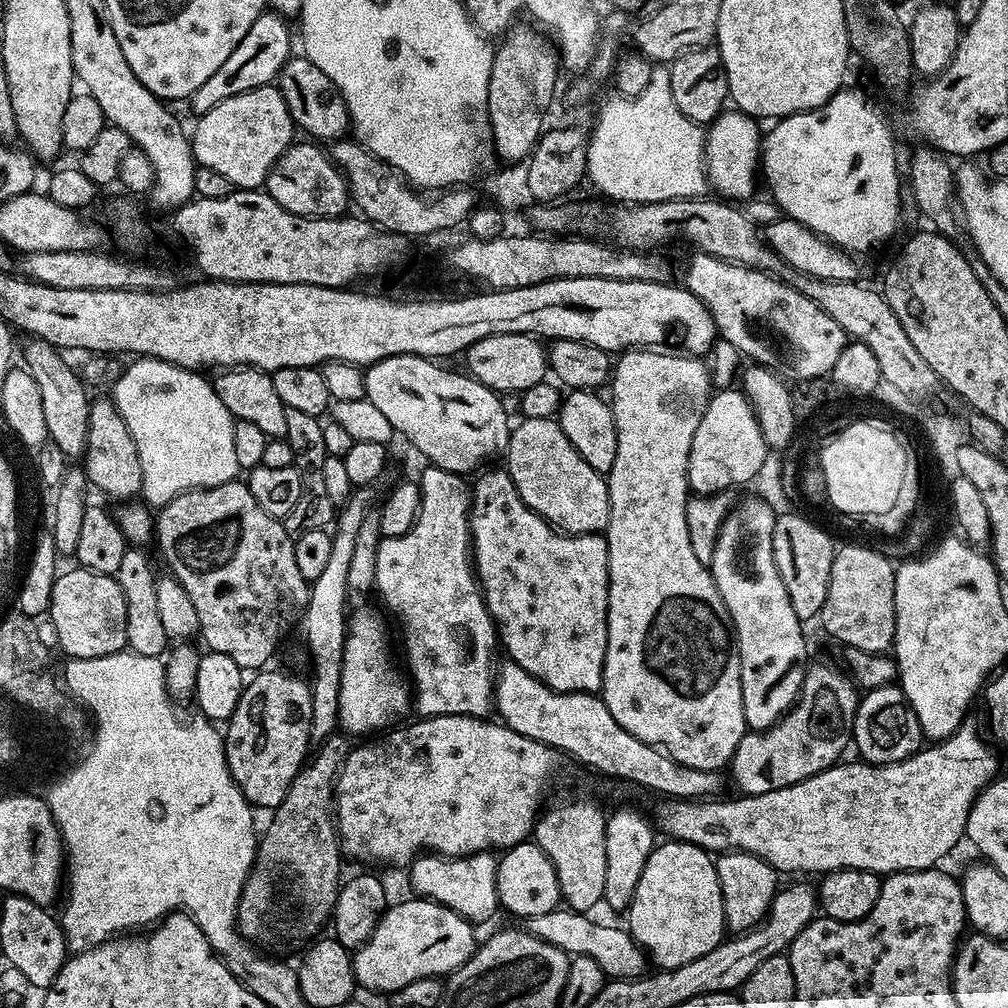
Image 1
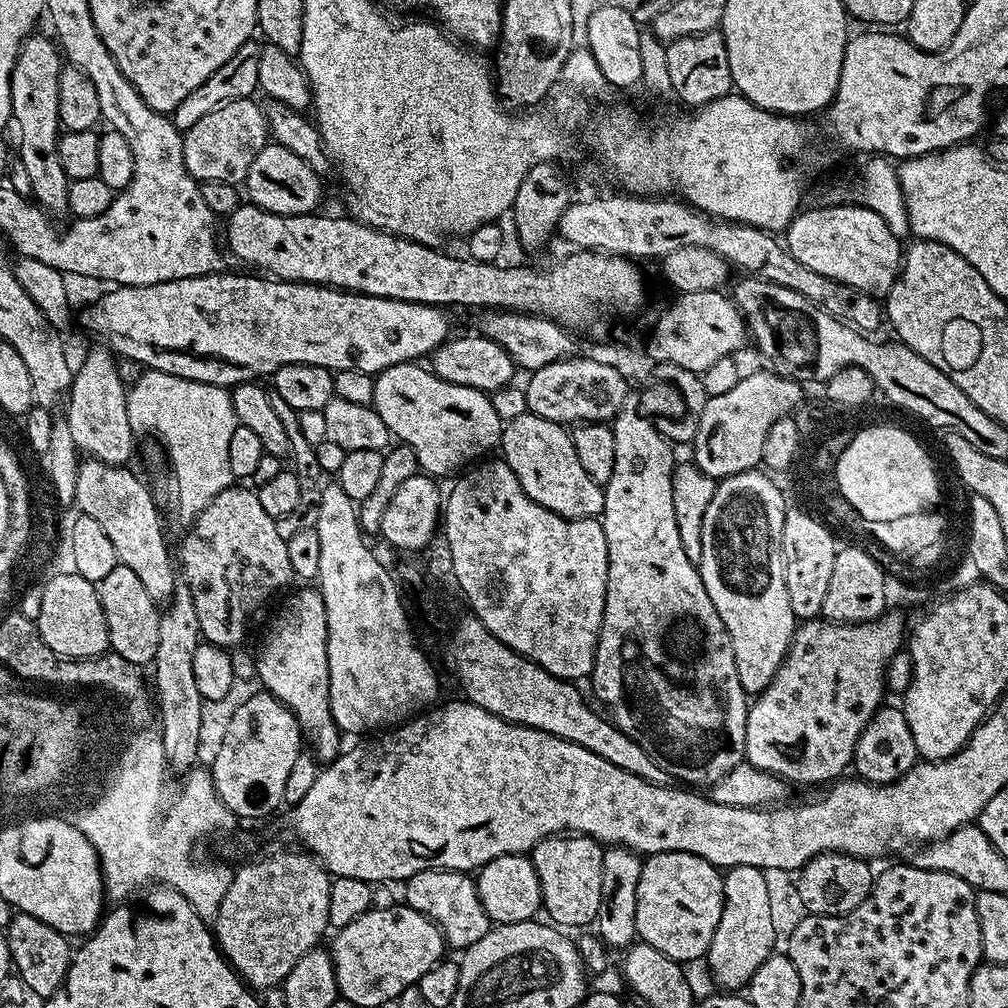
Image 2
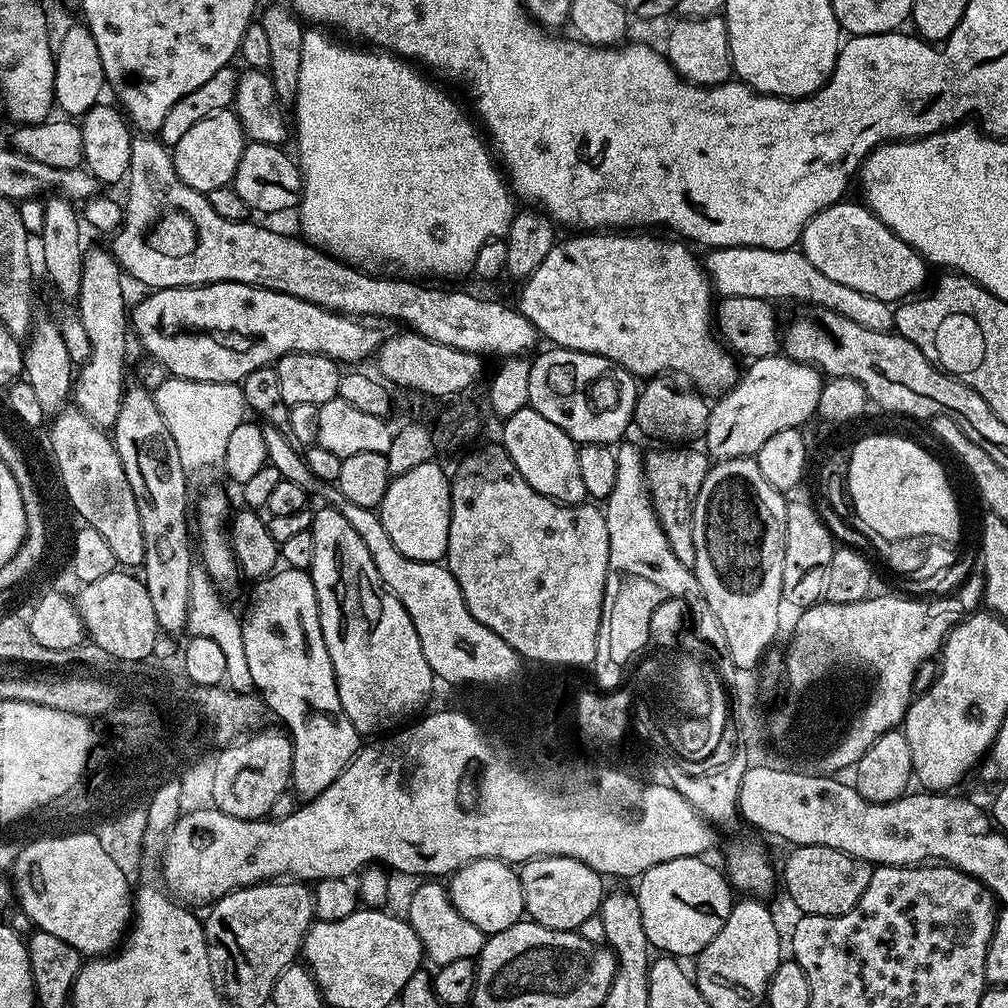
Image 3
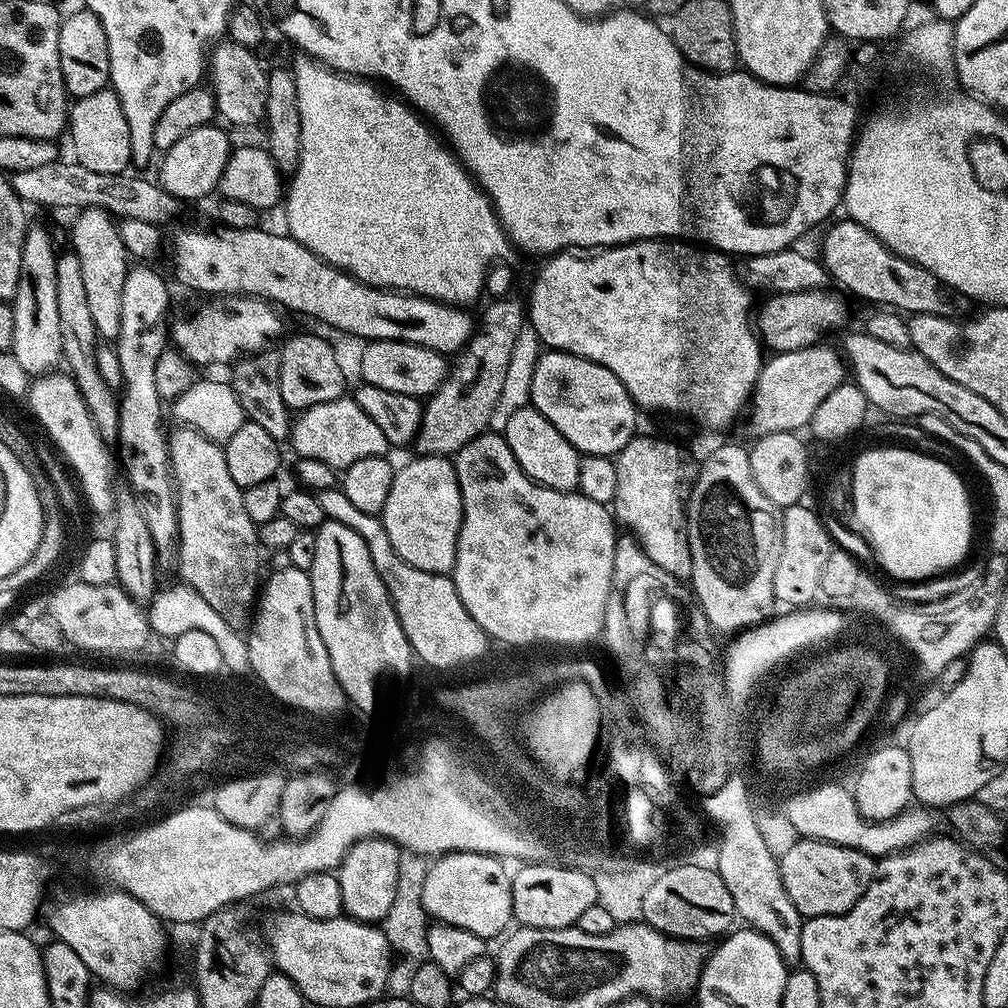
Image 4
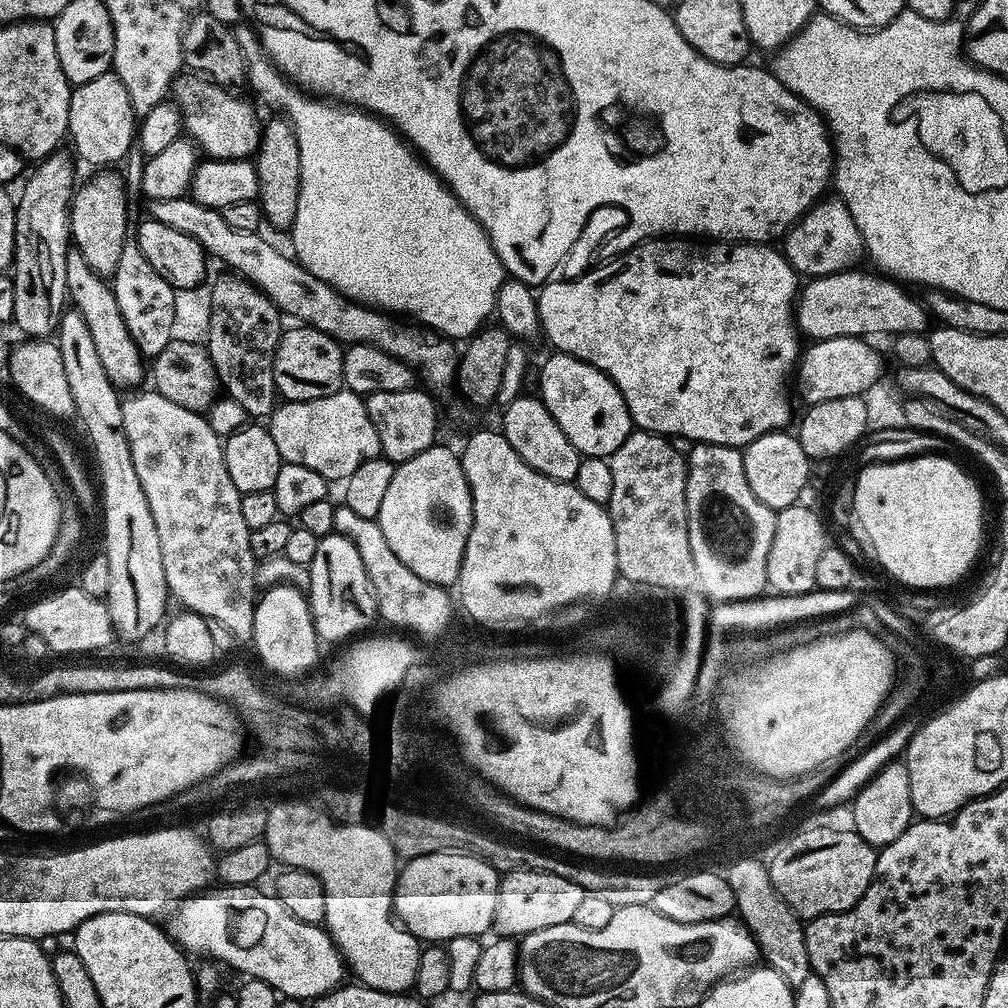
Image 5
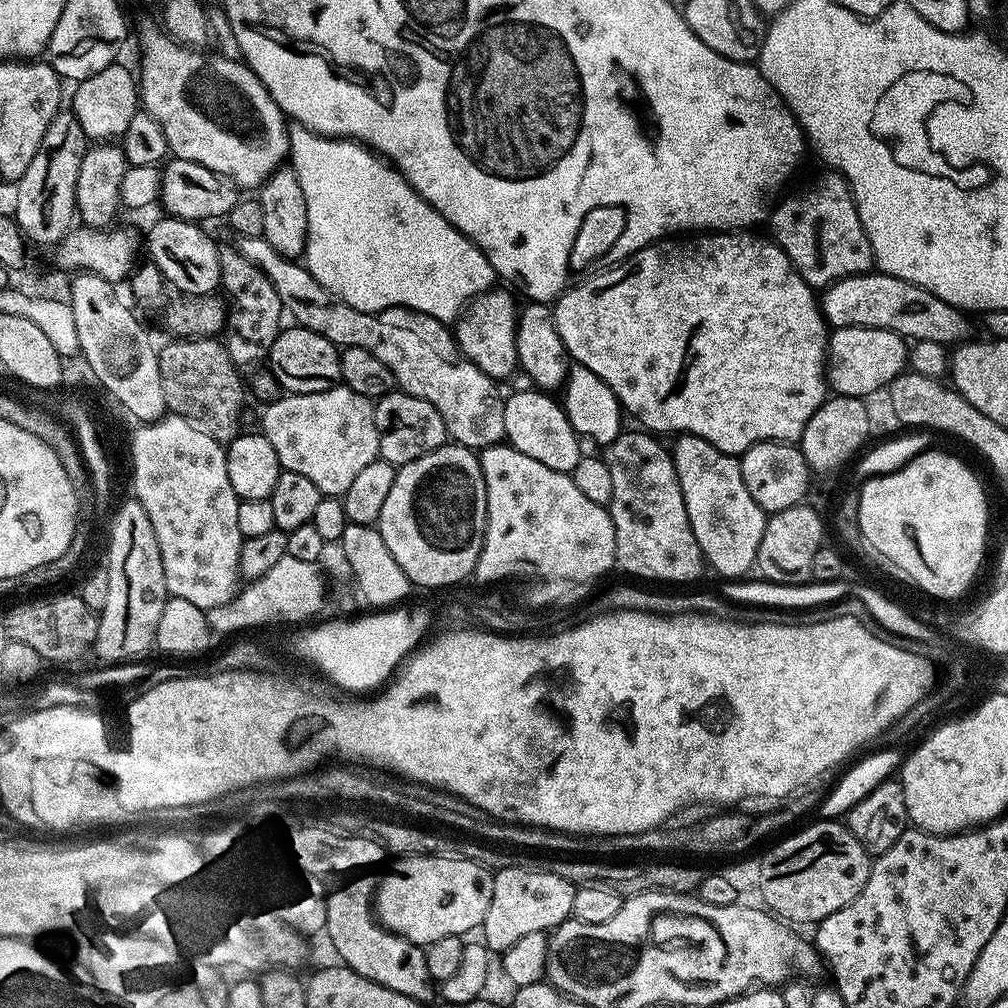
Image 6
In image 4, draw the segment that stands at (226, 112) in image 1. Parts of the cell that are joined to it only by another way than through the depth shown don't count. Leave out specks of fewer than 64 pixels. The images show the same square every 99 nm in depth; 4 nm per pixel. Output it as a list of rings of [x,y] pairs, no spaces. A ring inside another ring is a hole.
[[[209,122],[198,126],[190,130],[190,134],[178,138],[174,146],[163,149],[158,183],[182,202],[200,200],[211,192],[215,193],[220,185],[222,170],[230,155],[230,143],[228,144],[227,134],[214,125],[215,123]]]

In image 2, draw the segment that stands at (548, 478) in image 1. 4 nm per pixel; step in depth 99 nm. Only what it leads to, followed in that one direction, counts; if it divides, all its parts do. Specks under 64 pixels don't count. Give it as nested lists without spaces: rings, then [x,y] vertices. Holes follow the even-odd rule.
[[[524,410],[521,416],[503,425],[499,451],[502,459],[514,470],[522,490],[538,506],[550,510],[567,520],[590,520],[599,517],[604,510],[604,489],[578,462],[574,451],[572,433],[565,425],[555,424],[541,416]]]

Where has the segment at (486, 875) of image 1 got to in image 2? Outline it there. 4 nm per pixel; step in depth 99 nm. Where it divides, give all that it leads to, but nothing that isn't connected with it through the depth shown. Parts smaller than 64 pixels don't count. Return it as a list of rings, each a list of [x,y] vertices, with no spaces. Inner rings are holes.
[[[445,868],[426,870],[403,881],[402,888],[404,888],[403,903],[437,924],[449,949],[463,950],[474,946],[474,942],[486,938],[488,931],[494,927],[476,893],[475,879],[469,873],[451,872]]]

